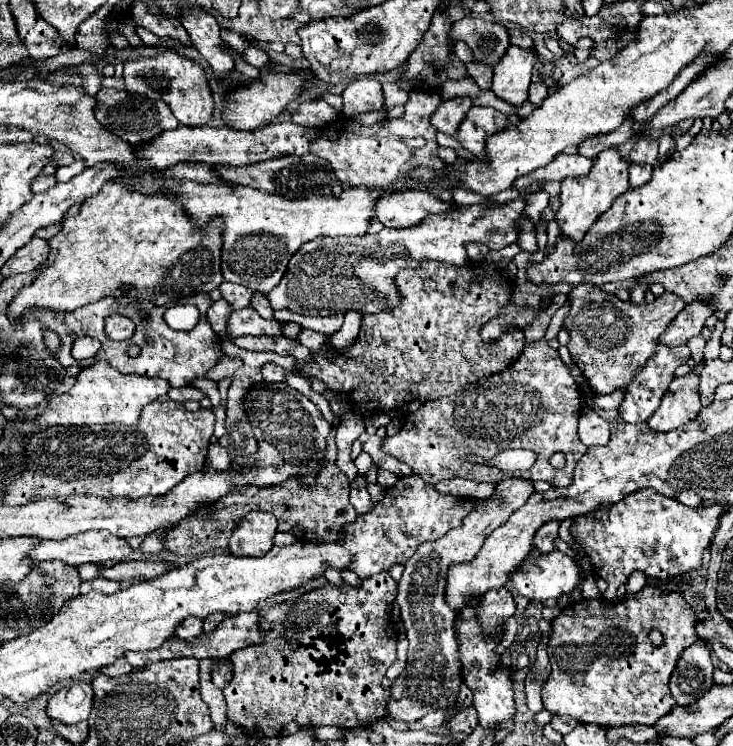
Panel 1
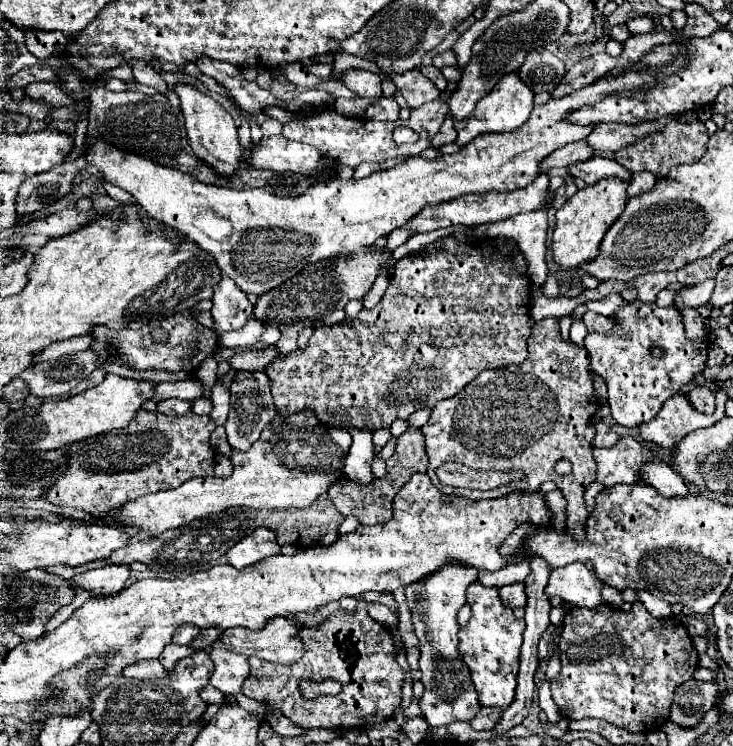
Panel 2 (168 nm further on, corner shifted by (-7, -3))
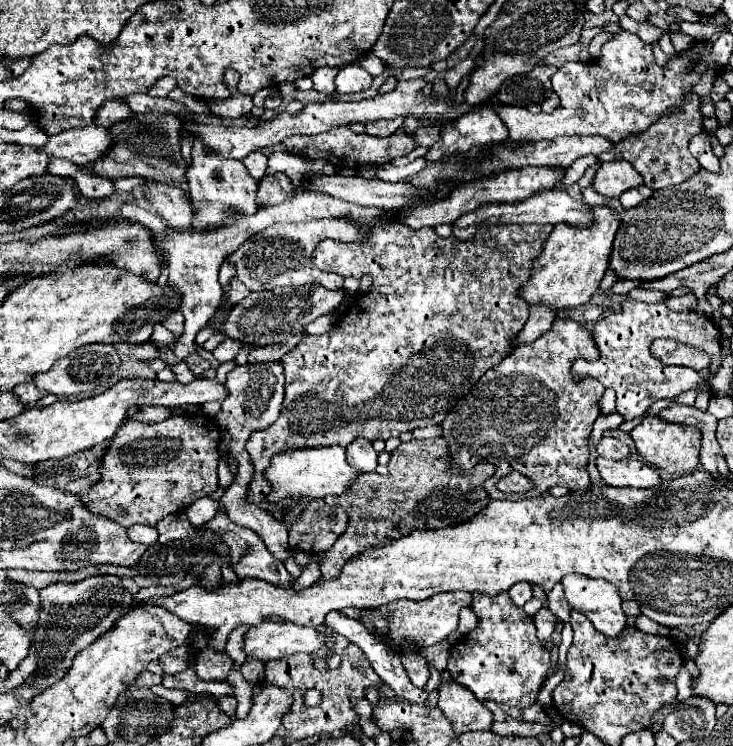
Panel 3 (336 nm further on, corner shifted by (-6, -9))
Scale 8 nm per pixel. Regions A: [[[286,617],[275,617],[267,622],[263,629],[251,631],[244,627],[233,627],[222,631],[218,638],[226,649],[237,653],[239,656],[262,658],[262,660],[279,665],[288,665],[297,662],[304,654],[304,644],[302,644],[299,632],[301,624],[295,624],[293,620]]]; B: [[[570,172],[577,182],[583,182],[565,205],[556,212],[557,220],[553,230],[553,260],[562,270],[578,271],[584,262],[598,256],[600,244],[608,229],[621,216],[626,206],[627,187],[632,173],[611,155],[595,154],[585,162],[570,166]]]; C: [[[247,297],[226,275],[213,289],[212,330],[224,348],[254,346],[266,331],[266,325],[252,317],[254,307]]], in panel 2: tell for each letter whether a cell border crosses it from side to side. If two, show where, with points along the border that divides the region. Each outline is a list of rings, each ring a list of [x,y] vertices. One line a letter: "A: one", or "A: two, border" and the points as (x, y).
A: one
B: two, border (628, 181), (618, 177), (604, 177), (591, 185), (586, 184), (584, 186)
C: two, border (252, 317), (240, 327), (225, 331), (218, 337)

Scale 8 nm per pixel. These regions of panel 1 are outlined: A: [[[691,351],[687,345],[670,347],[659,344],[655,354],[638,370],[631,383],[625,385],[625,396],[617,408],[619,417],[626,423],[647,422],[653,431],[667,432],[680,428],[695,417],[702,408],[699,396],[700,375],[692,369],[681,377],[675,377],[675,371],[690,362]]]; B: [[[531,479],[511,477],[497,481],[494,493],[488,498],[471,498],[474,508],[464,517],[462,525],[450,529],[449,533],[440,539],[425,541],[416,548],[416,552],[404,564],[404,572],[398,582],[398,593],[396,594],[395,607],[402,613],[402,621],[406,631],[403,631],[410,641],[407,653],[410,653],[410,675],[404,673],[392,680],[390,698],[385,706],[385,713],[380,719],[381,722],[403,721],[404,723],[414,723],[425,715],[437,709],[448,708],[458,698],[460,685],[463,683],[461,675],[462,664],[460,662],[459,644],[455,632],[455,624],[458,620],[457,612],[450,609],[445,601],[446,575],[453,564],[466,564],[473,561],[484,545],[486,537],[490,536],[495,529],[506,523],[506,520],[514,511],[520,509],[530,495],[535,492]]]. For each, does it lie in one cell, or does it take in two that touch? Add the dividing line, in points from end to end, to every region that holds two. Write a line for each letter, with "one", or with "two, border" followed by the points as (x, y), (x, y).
A: two, border (675, 377), (669, 383), (669, 386), (660, 398), (658, 406), (647, 421)
B: one

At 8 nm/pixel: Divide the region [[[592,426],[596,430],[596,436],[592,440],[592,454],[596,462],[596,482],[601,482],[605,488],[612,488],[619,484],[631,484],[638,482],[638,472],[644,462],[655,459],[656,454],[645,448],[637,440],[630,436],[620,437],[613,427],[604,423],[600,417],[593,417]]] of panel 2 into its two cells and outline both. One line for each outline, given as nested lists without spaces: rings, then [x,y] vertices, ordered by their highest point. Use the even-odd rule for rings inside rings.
[[[593,417],[592,426],[596,430],[596,436],[591,442],[594,447],[609,449],[619,441],[619,434],[613,430],[613,427],[605,424],[602,418]]]
[[[630,436],[620,437],[612,448],[592,448],[596,462],[596,482],[605,488],[638,482],[638,472],[644,462],[655,459],[656,454]]]

